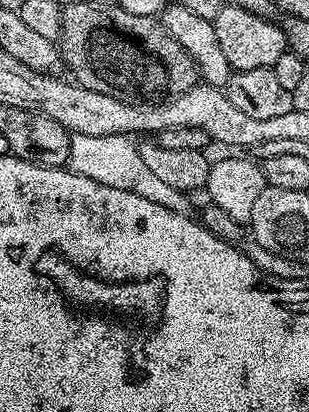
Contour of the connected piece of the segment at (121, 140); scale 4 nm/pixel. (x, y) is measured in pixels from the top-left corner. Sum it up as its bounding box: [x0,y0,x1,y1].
[66,133,192,213]

